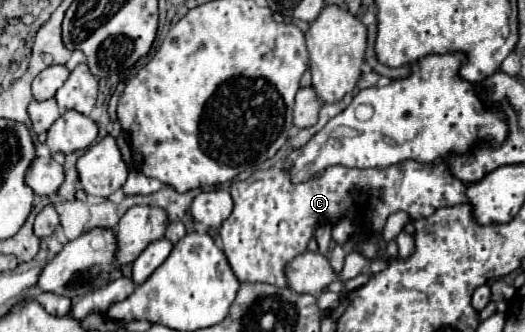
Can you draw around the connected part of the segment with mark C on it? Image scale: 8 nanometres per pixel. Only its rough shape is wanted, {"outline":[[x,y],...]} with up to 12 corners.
{"outline":[[446,162],[330,166],[234,182],[222,250],[240,282],[286,288],[314,232],[468,202]]}

